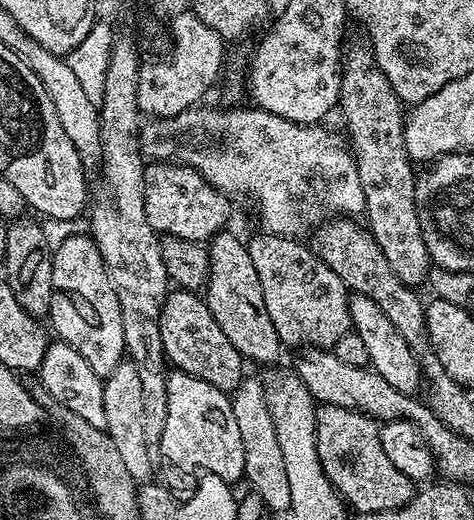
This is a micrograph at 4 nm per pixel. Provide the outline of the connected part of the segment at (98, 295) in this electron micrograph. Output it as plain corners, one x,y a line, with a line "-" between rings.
77,233
69,237
53,251
53,287
51,295
51,307
47,314
48,324
53,324
52,332
62,341
66,341
83,359
91,366
91,371
102,379
111,375
115,367
126,356
125,340
123,339
123,315
119,315
119,299
113,290
113,284
109,282
107,267
103,263
103,255
99,253
99,247
93,242
92,236

